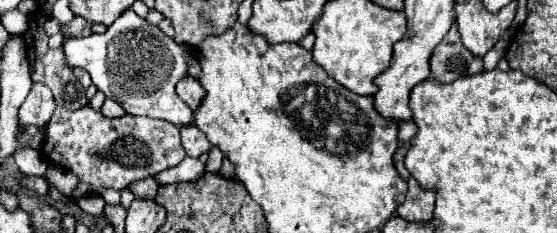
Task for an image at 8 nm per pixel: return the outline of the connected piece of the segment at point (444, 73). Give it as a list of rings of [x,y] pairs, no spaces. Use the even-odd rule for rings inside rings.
[[[457,26],[447,32],[445,40],[433,50],[433,60],[431,60],[431,78],[451,84],[457,78],[463,76],[473,76],[483,72],[483,60],[479,56],[473,56],[461,42]]]

